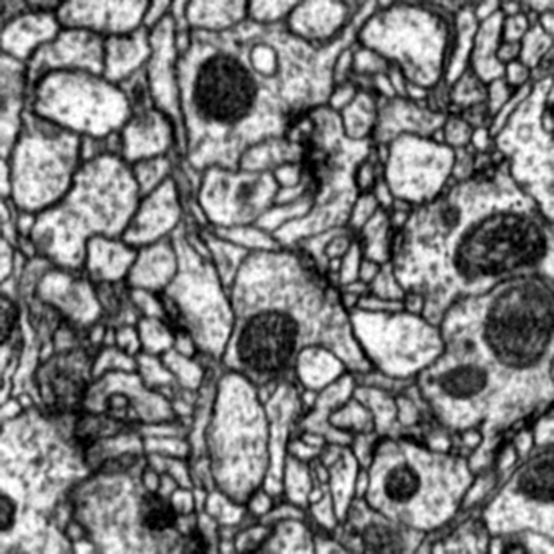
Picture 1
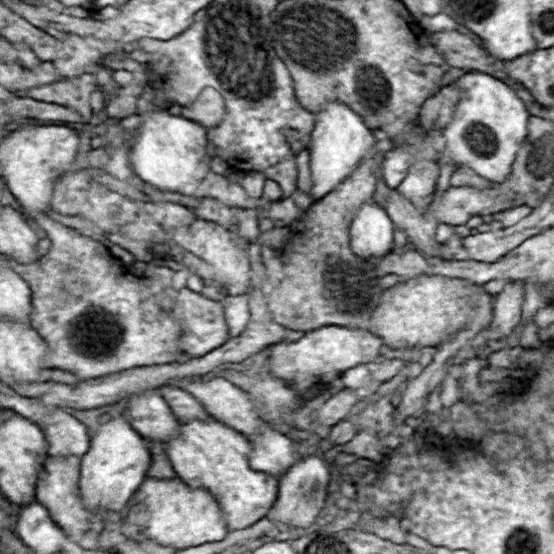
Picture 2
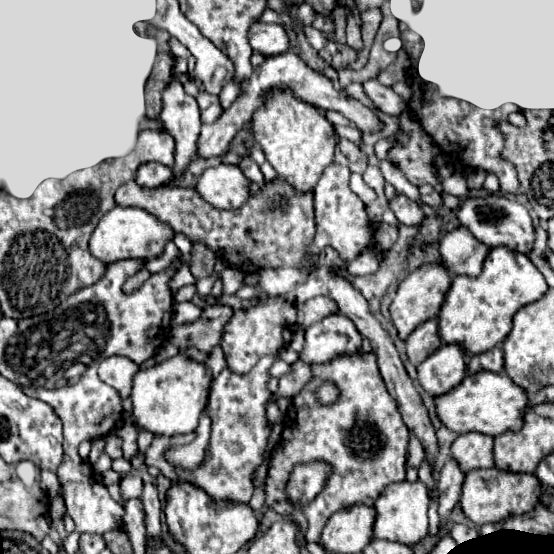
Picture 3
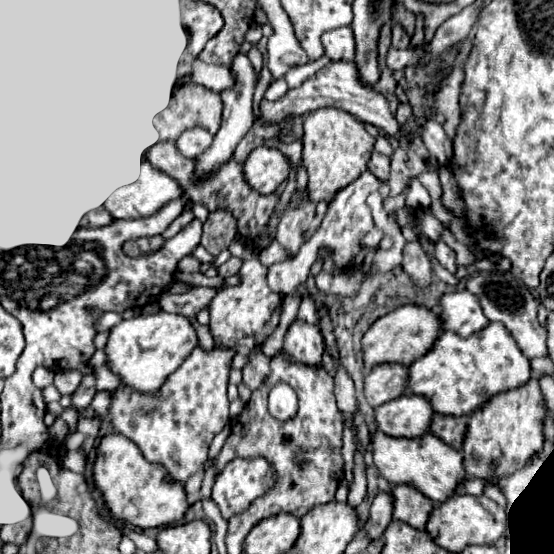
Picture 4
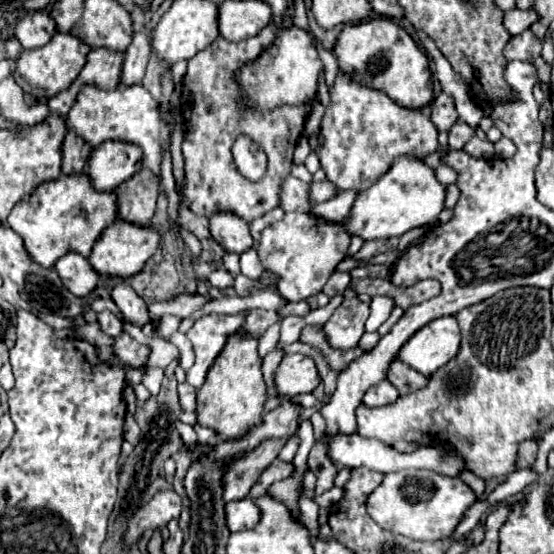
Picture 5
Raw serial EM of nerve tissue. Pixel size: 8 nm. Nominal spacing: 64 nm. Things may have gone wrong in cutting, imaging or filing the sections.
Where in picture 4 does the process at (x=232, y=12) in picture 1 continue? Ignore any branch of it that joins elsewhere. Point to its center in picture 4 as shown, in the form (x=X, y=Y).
(x=324, y=530)

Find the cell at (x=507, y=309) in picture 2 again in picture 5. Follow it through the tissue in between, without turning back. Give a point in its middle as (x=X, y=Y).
(x=243, y=515)

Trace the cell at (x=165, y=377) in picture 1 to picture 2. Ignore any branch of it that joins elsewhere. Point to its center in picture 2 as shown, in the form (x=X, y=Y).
(x=378, y=415)

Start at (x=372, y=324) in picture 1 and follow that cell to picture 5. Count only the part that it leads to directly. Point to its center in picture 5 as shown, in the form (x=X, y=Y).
(x=433, y=344)

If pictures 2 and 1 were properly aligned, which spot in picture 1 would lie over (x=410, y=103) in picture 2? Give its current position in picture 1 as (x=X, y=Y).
(x=442, y=416)

